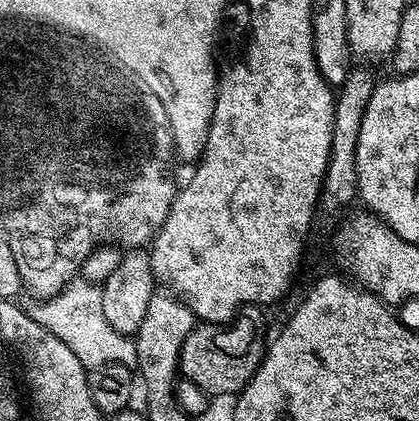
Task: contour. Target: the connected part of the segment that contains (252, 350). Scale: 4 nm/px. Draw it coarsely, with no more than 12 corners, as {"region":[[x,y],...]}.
{"region":[[250,317],[198,323],[178,368],[208,395],[241,393],[262,362]]}

